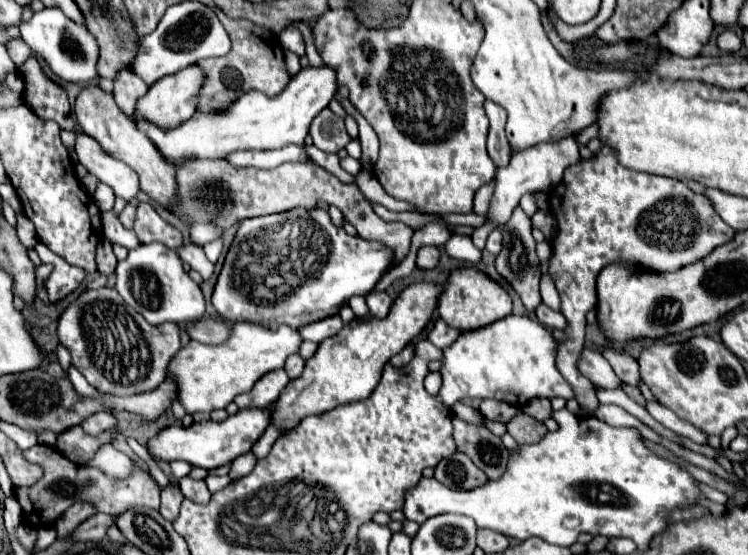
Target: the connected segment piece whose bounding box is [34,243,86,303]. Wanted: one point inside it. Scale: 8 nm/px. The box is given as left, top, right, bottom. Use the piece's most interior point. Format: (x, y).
(64, 278)

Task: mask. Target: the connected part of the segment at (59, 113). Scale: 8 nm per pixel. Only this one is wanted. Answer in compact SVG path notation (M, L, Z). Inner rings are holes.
M30 57L22 67L20 67L24 79L26 79L26 95L24 103L28 109L32 109L38 117L42 119L52 119L60 125L60 129L74 129L74 115L72 107L68 103L66 91L52 83L40 69L38 61Z

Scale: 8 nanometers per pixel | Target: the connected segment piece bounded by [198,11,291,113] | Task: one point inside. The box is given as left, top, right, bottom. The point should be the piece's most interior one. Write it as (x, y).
(256, 61)

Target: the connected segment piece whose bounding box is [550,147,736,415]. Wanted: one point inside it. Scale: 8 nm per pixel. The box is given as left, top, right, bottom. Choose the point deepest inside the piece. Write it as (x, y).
(604, 212)

